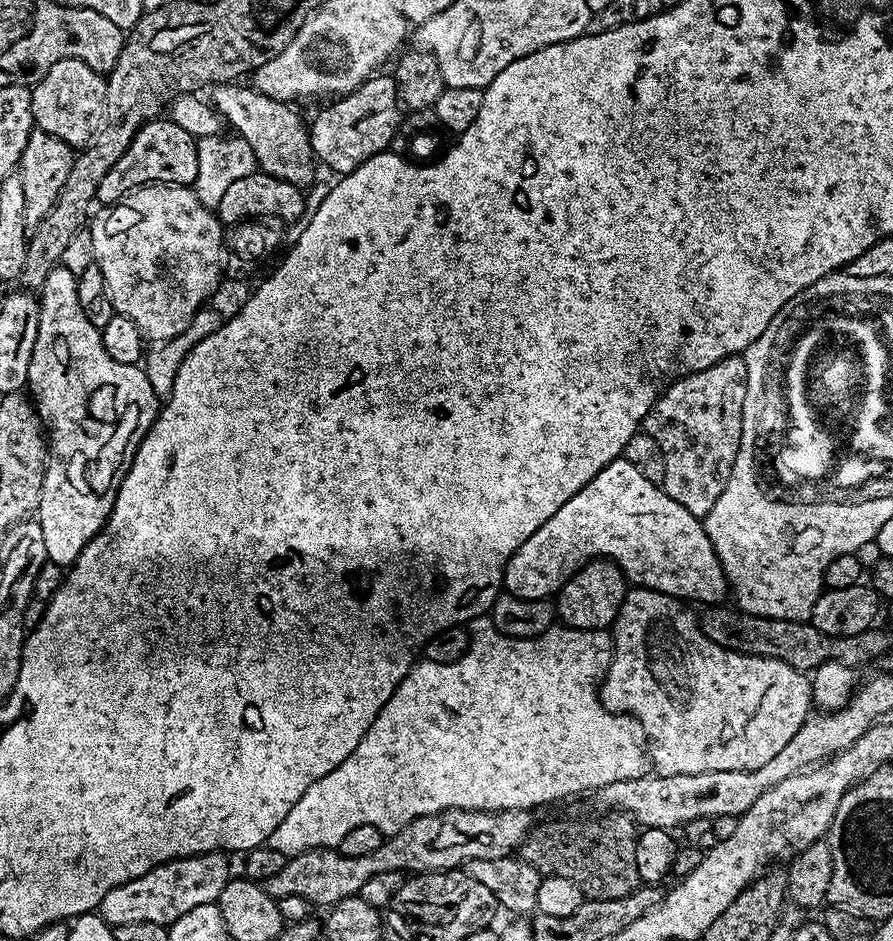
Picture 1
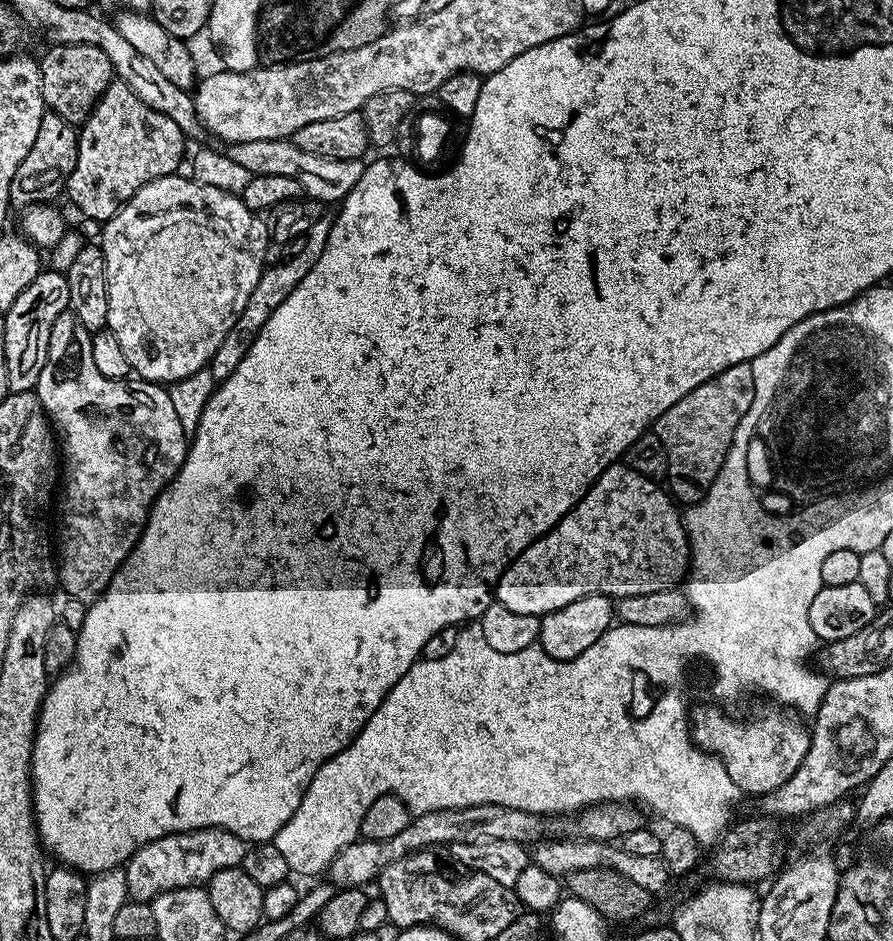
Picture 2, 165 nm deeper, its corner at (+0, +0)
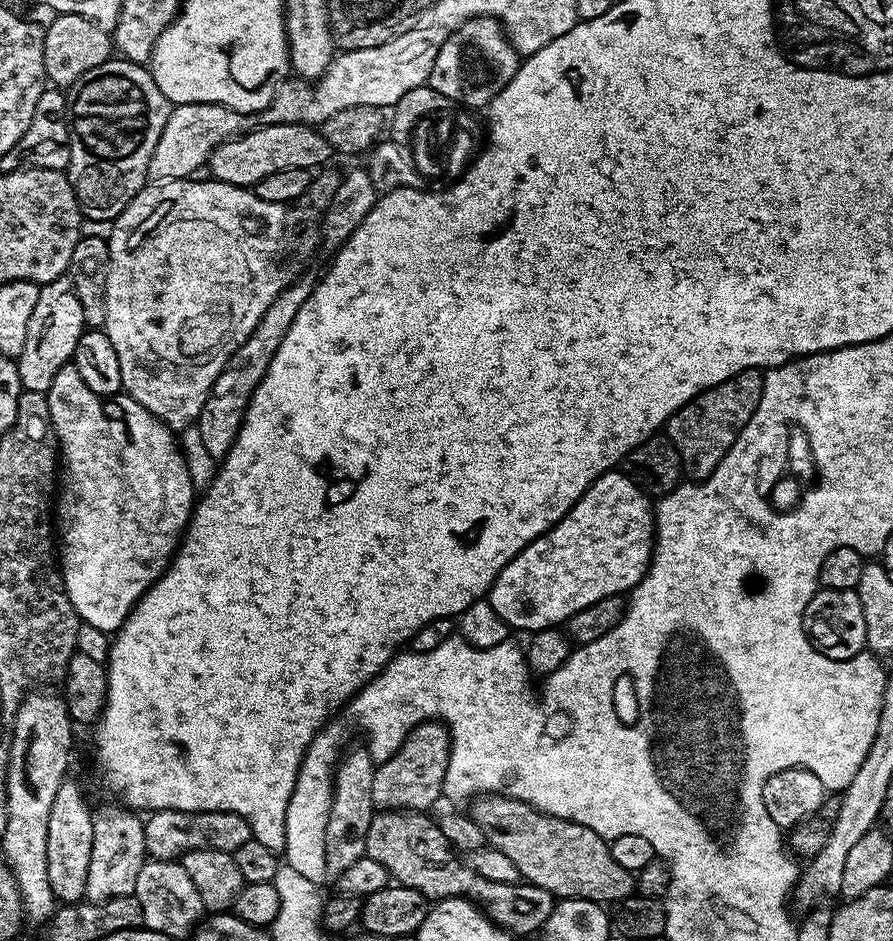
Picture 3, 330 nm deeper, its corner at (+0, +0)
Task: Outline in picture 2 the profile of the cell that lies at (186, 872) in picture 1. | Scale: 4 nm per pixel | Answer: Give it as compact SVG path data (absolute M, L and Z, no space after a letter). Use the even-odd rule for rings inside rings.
M199 828L193 832L175 832L144 844L123 865L128 895L133 900L151 902L166 890L199 888L218 870L239 868L249 845L225 828Z

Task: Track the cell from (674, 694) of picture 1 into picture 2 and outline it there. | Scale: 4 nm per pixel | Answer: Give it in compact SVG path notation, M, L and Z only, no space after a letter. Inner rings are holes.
M772 706L769 712L739 724L724 716L720 708L700 708L691 713L690 731L692 741L702 751L720 757L726 766L726 774L730 774L730 782L734 782L741 793L748 795L749 792L753 798L759 798L768 792L776 792L792 777L794 770L802 766L802 758L806 758L810 734L805 725L803 728L795 718L795 715Z

